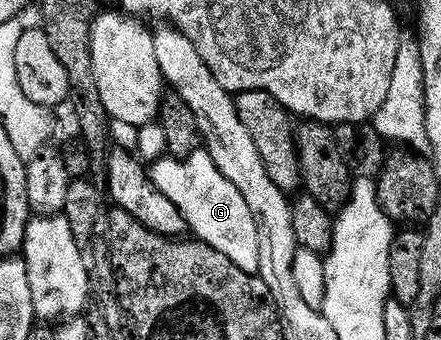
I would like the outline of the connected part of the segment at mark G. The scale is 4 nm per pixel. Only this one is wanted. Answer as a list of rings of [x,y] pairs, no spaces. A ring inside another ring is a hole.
[[[206,149],[194,150],[188,158],[164,156],[154,159],[149,173],[155,187],[173,200],[198,241],[217,248],[217,252],[225,252],[225,256],[245,272],[253,274],[259,270],[259,227],[249,212],[249,204],[245,204],[241,192],[221,176]]]

